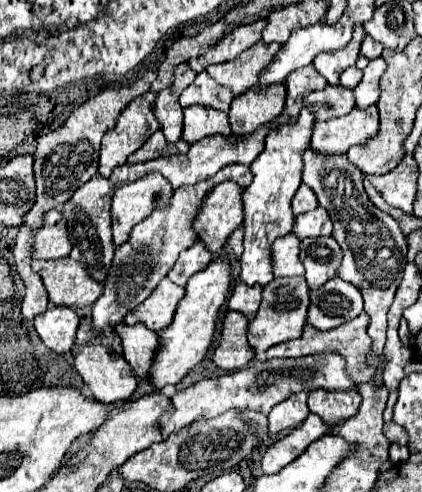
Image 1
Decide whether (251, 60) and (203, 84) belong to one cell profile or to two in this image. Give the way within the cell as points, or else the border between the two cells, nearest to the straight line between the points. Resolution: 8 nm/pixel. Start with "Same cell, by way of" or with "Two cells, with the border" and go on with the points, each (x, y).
Two cells, with the border (206, 71), (211, 75), (211, 78), (213, 78), (215, 82), (218, 82), (221, 86), (231, 89), (234, 96)

